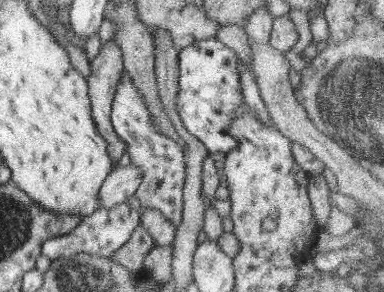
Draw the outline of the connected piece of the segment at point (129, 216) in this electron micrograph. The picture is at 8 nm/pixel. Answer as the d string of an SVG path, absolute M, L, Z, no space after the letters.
M128 202L115 205L110 209L98 208L91 216L83 218L82 223L70 232L69 237L56 237L46 240L41 247L41 254L54 261L69 258L78 253L90 253L98 257L112 257L130 239L131 232L141 225L141 212L132 208Z

